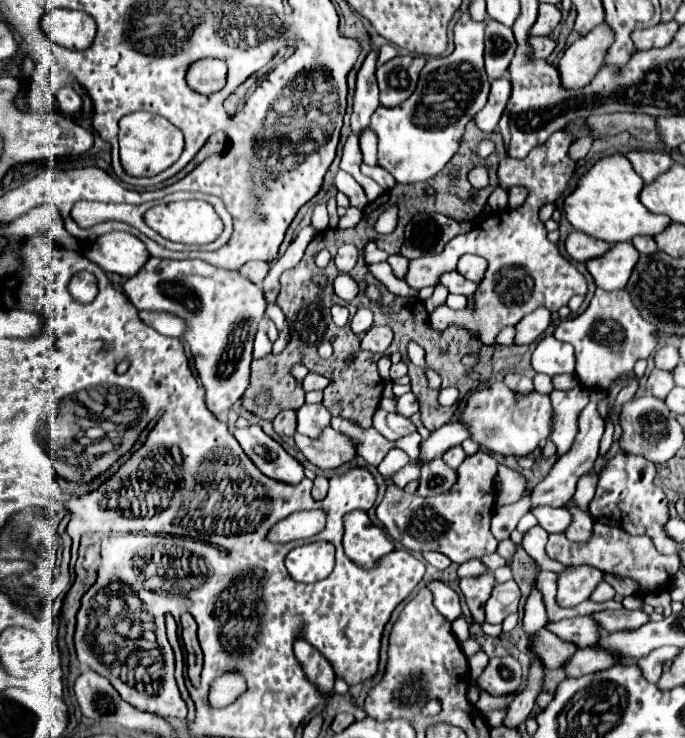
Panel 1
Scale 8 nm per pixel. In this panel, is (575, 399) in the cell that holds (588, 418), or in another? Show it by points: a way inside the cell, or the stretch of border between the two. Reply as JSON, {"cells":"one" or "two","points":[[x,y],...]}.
{"cells":"two","points":[[559,457],[569,451],[575,440],[575,435],[578,433],[577,419],[582,408],[585,408],[590,403],[590,392]]}

